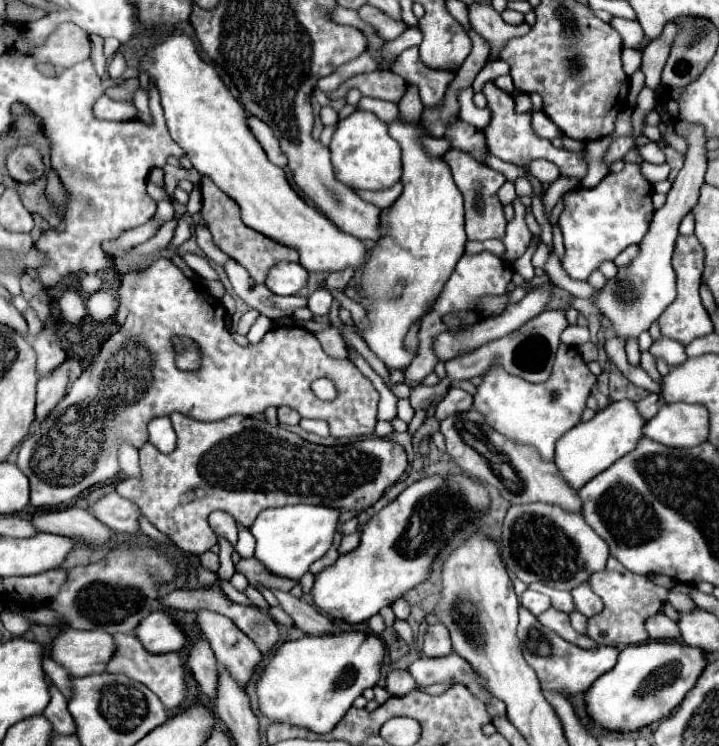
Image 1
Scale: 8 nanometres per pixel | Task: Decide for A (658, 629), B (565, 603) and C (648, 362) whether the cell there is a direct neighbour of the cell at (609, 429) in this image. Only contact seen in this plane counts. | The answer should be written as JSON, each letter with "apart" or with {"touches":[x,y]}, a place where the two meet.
{"A":"apart","B":"apart","C":"apart"}

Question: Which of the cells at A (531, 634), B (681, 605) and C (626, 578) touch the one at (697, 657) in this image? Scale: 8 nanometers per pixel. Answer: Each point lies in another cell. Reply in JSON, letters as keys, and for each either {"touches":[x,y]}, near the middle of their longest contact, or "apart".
{"A":{"touches":[605,672]},"B":"apart","C":{"touches":[634,644]}}

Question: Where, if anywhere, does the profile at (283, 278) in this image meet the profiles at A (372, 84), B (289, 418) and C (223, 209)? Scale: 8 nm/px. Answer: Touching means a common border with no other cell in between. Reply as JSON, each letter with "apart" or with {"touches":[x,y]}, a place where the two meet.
{"A":"apart","B":"apart","C":{"touches":[277,262]}}

